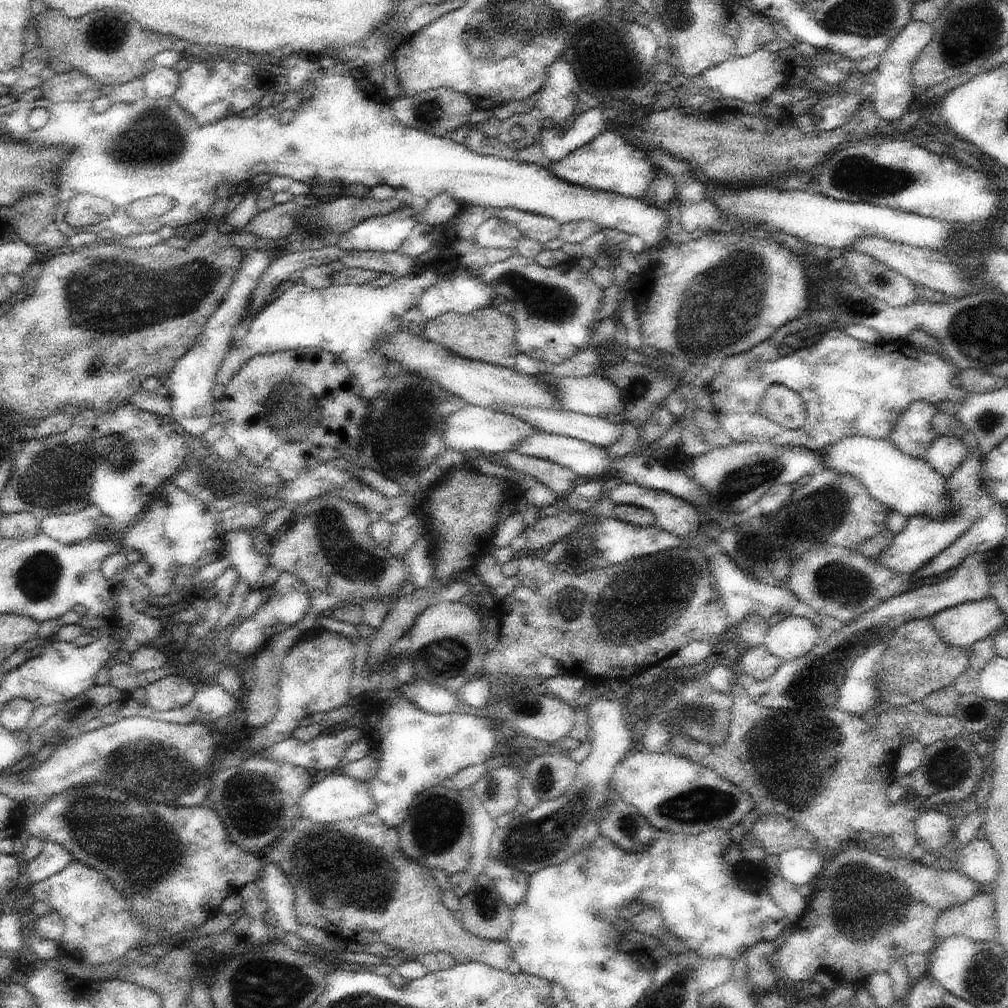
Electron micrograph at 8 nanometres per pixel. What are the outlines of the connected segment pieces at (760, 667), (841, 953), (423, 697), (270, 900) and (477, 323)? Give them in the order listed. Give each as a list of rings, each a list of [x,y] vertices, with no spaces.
[[[764,645],[750,648],[740,656],[738,663],[741,664],[744,673],[755,680],[769,680],[776,674],[781,660],[773,656]]]
[[[854,842],[850,846],[852,846],[852,848],[846,850],[846,852],[842,852],[840,856],[836,856],[836,858],[824,868],[824,872],[820,874],[820,878],[817,877],[813,883],[816,884],[816,882],[818,882],[818,884],[816,884],[816,890],[814,890],[814,896],[810,898],[807,905],[808,908],[806,908],[806,914],[804,914],[802,920],[800,920],[800,924],[808,924],[808,926],[806,926],[806,930],[794,930],[794,932],[790,934],[790,938],[786,940],[786,944],[778,950],[780,964],[782,964],[782,968],[784,968],[784,972],[788,974],[788,978],[792,978],[794,982],[797,980],[798,982],[811,983],[813,981],[812,976],[814,976],[816,972],[824,971],[830,973],[838,984],[842,981],[852,982],[856,989],[861,989],[864,988],[864,984],[867,984],[868,980],[870,980],[870,974],[872,974],[872,972],[887,972],[890,962],[902,960],[904,966],[906,966],[906,970],[908,970],[908,980],[910,980],[910,987],[912,988],[916,985],[916,982],[919,982],[924,976],[929,975],[930,956],[932,956],[932,952],[938,944],[935,936],[938,916],[940,916],[946,908],[950,908],[950,906],[964,904],[964,902],[968,902],[968,900],[972,901],[972,898],[974,898],[978,892],[981,892],[983,887],[968,878],[968,876],[960,870],[957,872],[956,870],[934,870],[934,868],[928,866],[928,862],[916,862],[916,860],[910,860],[910,858],[904,858],[904,860],[902,860],[902,858],[886,858],[886,851],[883,848],[874,848],[860,842],[858,846]]]
[[[414,676],[408,684],[399,683],[402,694],[423,712],[434,715],[453,713],[458,705],[458,696],[446,688]]]
[[[268,864],[259,879],[267,899],[268,910],[274,913],[278,931],[294,933],[299,922],[295,914],[296,894],[288,876],[276,864]]]
[[[493,305],[482,308],[468,315],[460,315],[446,312],[434,320],[425,324],[424,336],[436,344],[442,344],[442,348],[448,348],[450,352],[492,365],[507,368],[516,367],[516,358],[521,354],[517,342],[517,324],[514,318],[498,310]]]

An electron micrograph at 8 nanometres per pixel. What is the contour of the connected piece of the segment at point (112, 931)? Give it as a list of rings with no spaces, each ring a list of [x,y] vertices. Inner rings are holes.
[[[72,860],[61,872],[51,875],[45,880],[32,883],[31,892],[34,901],[49,904],[62,918],[65,930],[62,942],[59,944],[62,946],[63,952],[74,959],[84,960],[90,965],[112,962],[112,960],[124,957],[129,950],[142,946],[142,940],[146,938],[146,928],[142,924],[138,924],[138,920],[136,920],[138,916],[134,914],[130,900],[126,900],[122,896],[122,892],[118,892],[118,888],[114,888],[112,882],[104,874],[100,874],[98,870],[94,870],[82,862]]]

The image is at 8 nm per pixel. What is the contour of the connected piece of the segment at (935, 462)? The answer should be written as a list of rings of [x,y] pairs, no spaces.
[[[939,435],[932,446],[926,452],[926,462],[940,474],[948,479],[966,460],[968,448],[963,440],[958,436]]]

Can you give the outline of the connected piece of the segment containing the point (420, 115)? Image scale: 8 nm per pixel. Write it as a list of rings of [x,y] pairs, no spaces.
[[[445,87],[410,98],[400,95],[400,98],[396,98],[391,104],[394,116],[403,126],[423,132],[432,132],[432,134],[442,137],[448,132],[464,126],[464,124],[469,124],[470,115],[478,107],[466,94]]]

